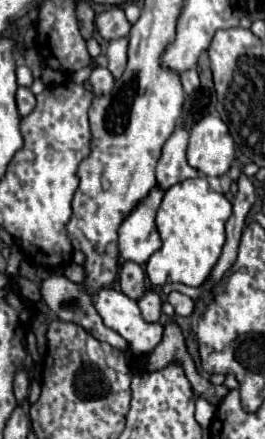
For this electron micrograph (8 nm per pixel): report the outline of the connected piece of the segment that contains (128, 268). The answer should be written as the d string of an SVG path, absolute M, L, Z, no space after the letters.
M125 262L119 270L119 284L121 290L131 298L131 300L139 300L143 296L143 292L147 292L145 286L145 272L139 264L135 262Z

